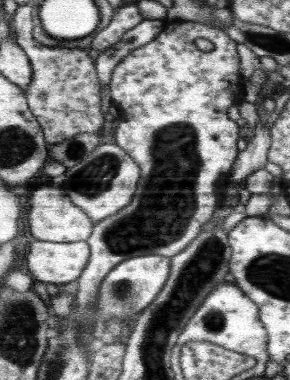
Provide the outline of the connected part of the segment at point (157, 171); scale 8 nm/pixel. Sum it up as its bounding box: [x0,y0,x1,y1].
[73,21,245,357]

